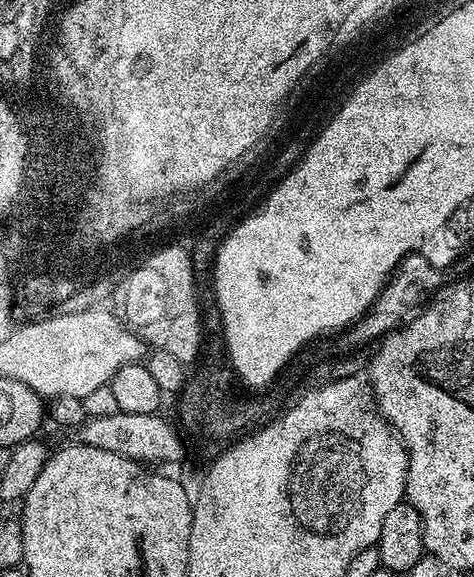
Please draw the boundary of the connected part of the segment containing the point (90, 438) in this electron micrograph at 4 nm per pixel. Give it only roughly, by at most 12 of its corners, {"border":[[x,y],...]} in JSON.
{"border":[[161,413],[87,417],[77,441],[139,464],[174,462],[183,435]]}

